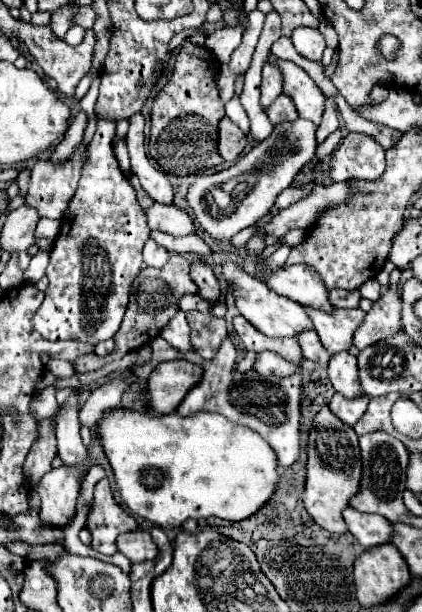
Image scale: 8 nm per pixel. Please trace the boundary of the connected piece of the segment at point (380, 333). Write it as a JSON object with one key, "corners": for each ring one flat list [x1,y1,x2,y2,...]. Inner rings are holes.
{"corners":[[395,287,385,291,379,301,373,303,371,311,365,315,363,325,355,331,353,345,357,349,365,349,375,341,387,339,401,329,401,301]]}

